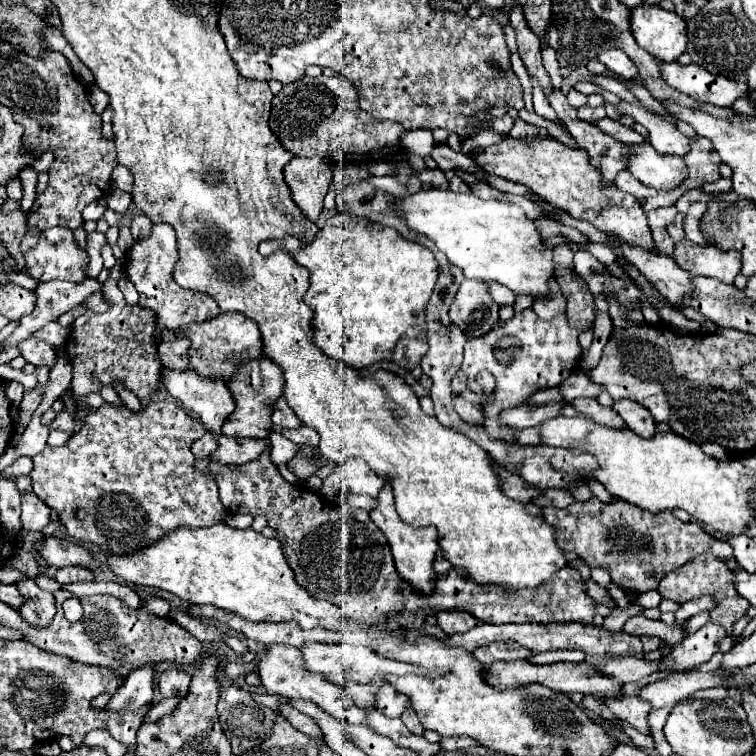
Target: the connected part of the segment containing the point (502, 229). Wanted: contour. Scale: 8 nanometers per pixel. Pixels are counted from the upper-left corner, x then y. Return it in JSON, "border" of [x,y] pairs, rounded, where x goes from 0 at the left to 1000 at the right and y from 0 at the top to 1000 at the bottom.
{"border":[[[553,253],[548,258],[532,261],[519,274],[526,274],[534,282],[537,298],[563,311],[577,321],[577,327],[590,335],[593,345],[611,356],[614,366],[635,372],[656,372],[669,377],[680,390],[698,390],[704,396],[722,396],[728,390],[728,369],[735,369],[735,348],[730,343],[730,329],[722,327],[714,306],[706,292],[685,271],[661,269],[661,266],[638,266],[624,255],[598,255],[598,253]]]}

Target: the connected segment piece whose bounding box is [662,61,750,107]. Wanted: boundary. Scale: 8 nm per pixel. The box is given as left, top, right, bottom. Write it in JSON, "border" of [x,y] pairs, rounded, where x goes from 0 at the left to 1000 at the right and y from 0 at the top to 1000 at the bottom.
{"border":[[[878,83],[876,86],[878,107],[899,123],[921,128],[926,136],[942,136],[950,142],[968,142],[968,136],[979,128],[989,128],[989,112],[981,107],[963,104],[958,99],[937,97],[937,91],[913,83]]]}

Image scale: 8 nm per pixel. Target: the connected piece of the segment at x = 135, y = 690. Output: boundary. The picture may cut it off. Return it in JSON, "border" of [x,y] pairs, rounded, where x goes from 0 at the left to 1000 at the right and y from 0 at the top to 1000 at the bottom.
{"border":[[[196,877],[183,885],[177,885],[167,898],[164,906],[153,914],[148,927],[143,930],[146,938],[156,940],[172,933],[172,938],[188,938],[201,930],[201,901],[204,901],[204,888],[209,877]]]}

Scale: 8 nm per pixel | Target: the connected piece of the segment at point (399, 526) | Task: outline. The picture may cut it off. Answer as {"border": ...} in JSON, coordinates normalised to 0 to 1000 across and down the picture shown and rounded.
{"border":[[[511,642],[505,647],[505,652],[500,657],[500,671],[489,679],[489,684],[505,700],[505,705],[513,713],[513,721],[516,721],[519,734],[521,734],[521,747],[524,747],[524,755],[532,763],[532,769],[545,774],[556,787],[569,787],[569,782],[574,779],[574,766],[577,766],[577,758],[571,753],[574,731],[579,729],[579,705],[577,705],[577,700],[574,697],[550,700],[550,697],[534,692],[529,687],[529,681],[524,679],[516,642]]]}

